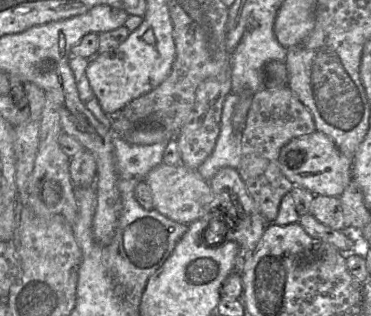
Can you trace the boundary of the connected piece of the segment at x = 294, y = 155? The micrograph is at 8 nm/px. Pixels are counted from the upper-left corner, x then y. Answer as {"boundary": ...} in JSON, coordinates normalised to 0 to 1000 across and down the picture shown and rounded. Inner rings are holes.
{"boundary":[[[854,411],[765,459],[755,478],[752,519],[768,560],[792,589],[827,598],[849,620],[914,623],[949,570],[951,506],[925,491],[892,437]]]}

